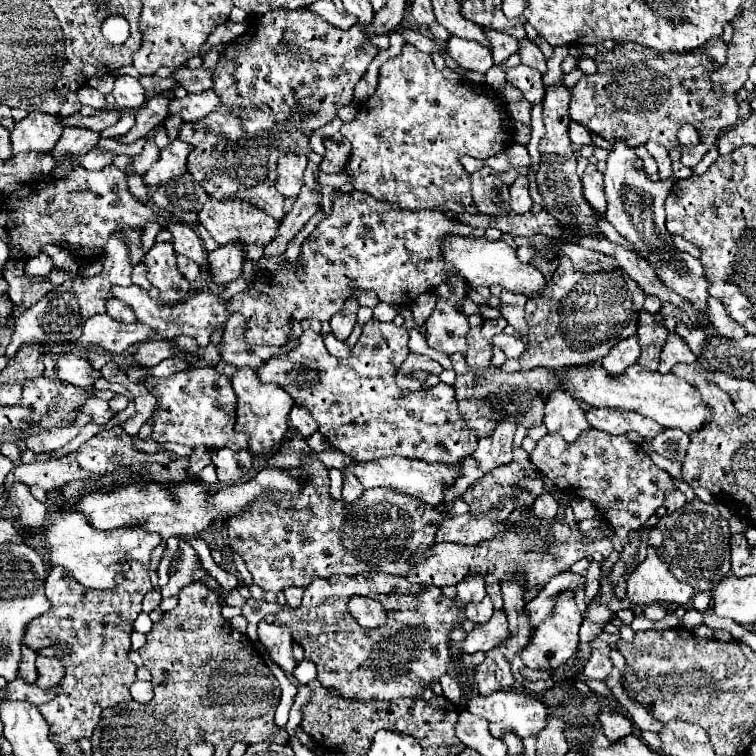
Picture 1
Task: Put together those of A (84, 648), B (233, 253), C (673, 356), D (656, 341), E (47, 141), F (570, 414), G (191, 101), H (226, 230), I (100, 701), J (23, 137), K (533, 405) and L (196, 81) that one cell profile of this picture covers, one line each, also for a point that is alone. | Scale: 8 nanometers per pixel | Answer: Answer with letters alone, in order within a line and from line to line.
A I
B
C
D
E J
F
G
H
K
L

